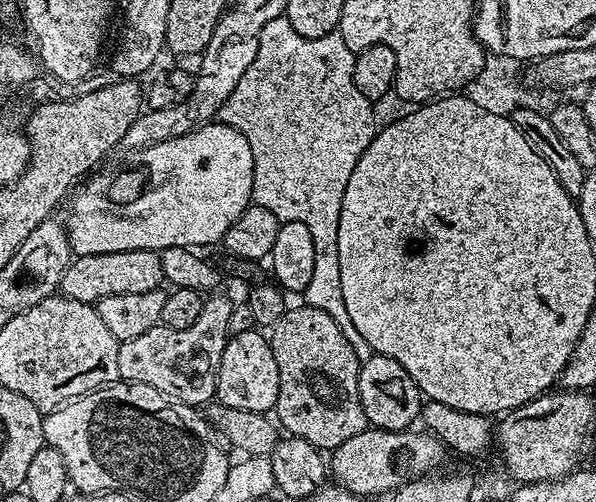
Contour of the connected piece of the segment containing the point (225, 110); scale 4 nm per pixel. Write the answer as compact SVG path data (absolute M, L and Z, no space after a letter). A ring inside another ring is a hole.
M286 17L269 21L269 25L265 25L265 29L261 29L259 34L257 57L253 57L253 65L249 65L249 69L245 69L245 77L241 77L241 81L237 81L237 89L233 89L233 93L229 93L229 101L225 101L225 105L221 105L217 119L218 122L237 129L237 133L241 133L245 137L245 141L249 141L249 149L253 149L255 164L253 165L252 200L258 206L269 209L269 213L276 215L280 221L285 223L301 221L301 225L306 225L309 233L313 233L313 249L317 249L317 261L313 265L313 277L309 280L309 285L301 292L302 298L307 298L304 299L306 306L321 309L321 313L329 313L329 317L333 317L333 321L337 321L341 333L345 333L349 345L353 345L353 353L357 353L357 357L362 361L373 352L369 341L365 341L365 337L361 337L361 333L357 333L357 329L353 329L353 321L349 321L349 313L345 310L345 297L341 297L341 261L337 261L337 225L341 225L341 197L345 197L345 185L349 185L349 176L353 174L357 161L361 161L361 153L365 153L365 149L369 149L377 130L377 122L375 123L376 104L367 99L365 93L361 93L361 89L357 89L357 85L353 81L355 57L356 52L342 34L332 33L325 37L310 39L309 37L301 37L301 33L297 33L297 29L293 29L293 25L289 25Z

